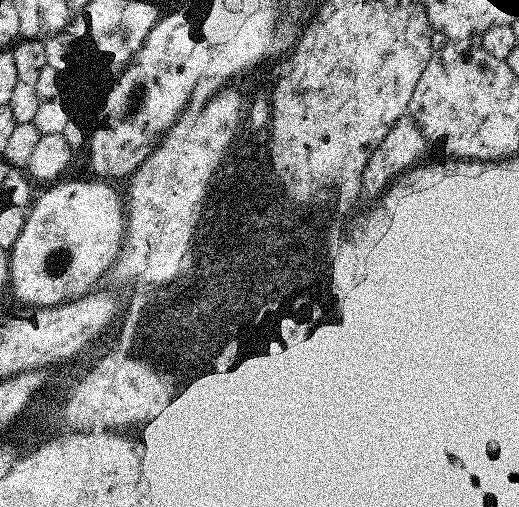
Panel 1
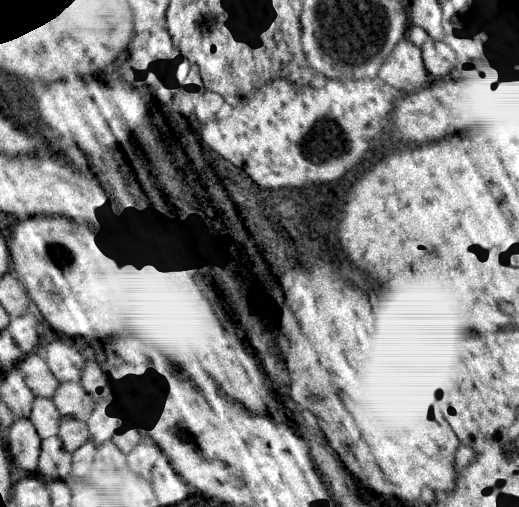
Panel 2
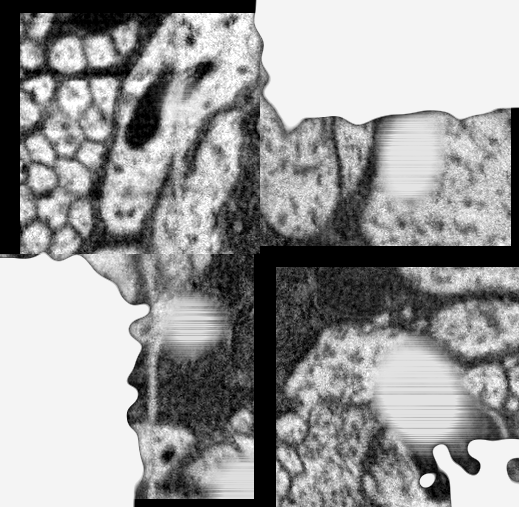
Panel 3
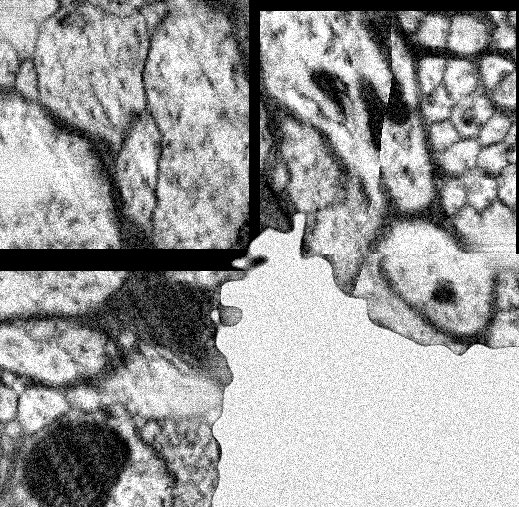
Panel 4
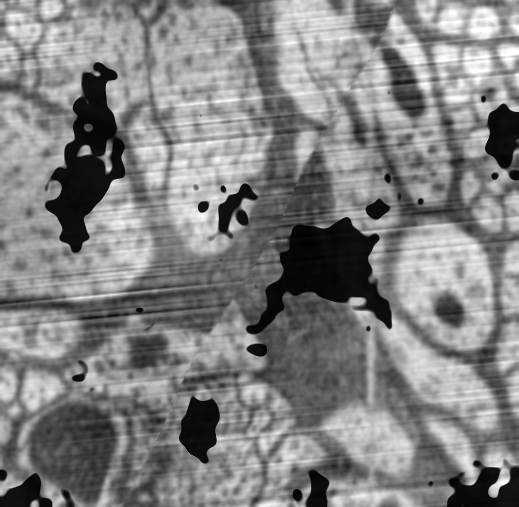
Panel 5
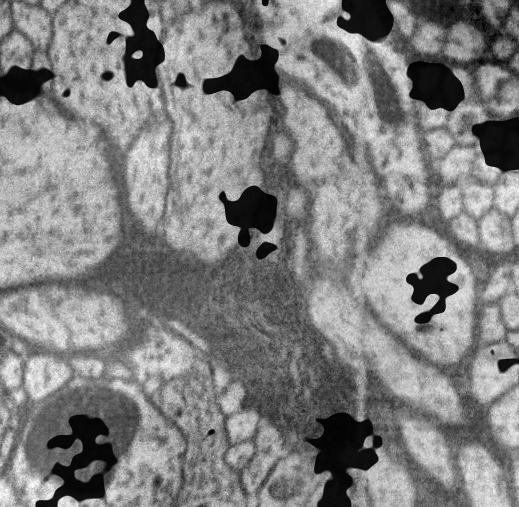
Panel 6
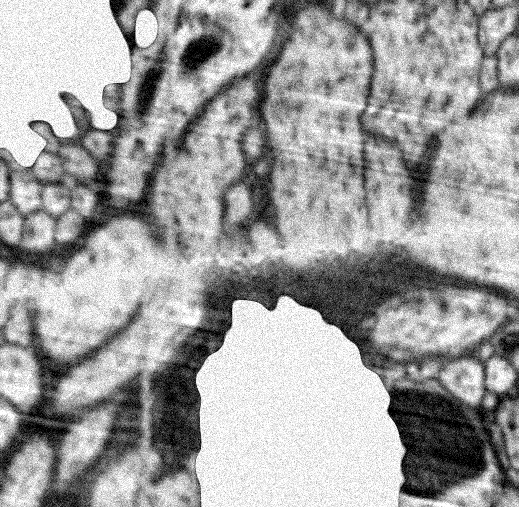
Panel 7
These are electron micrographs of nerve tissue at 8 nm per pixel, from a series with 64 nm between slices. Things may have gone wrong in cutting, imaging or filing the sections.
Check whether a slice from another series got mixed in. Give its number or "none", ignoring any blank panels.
none

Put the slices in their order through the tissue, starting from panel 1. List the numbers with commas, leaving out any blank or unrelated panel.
1, 2, 5, 3, 4, 6, 7

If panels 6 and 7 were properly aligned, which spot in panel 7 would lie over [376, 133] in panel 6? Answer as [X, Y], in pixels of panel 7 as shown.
[154, 132]

